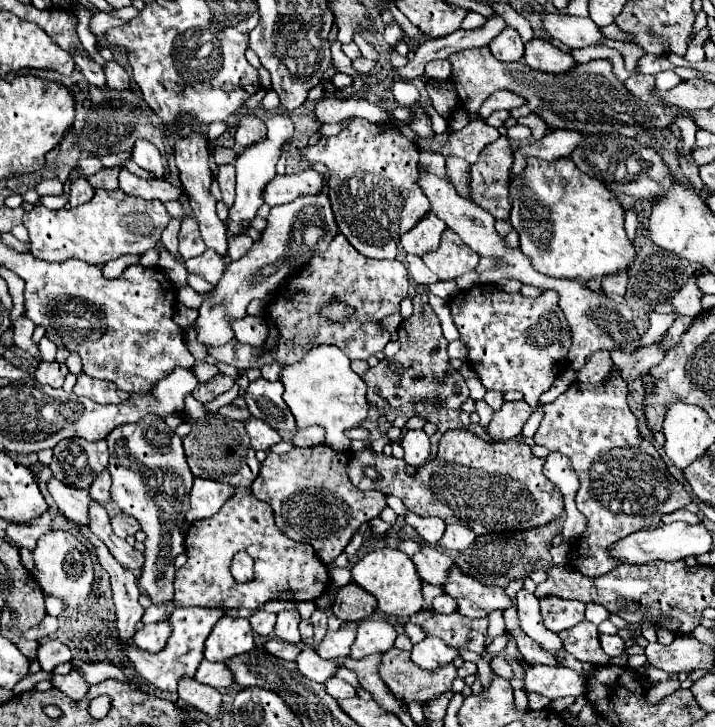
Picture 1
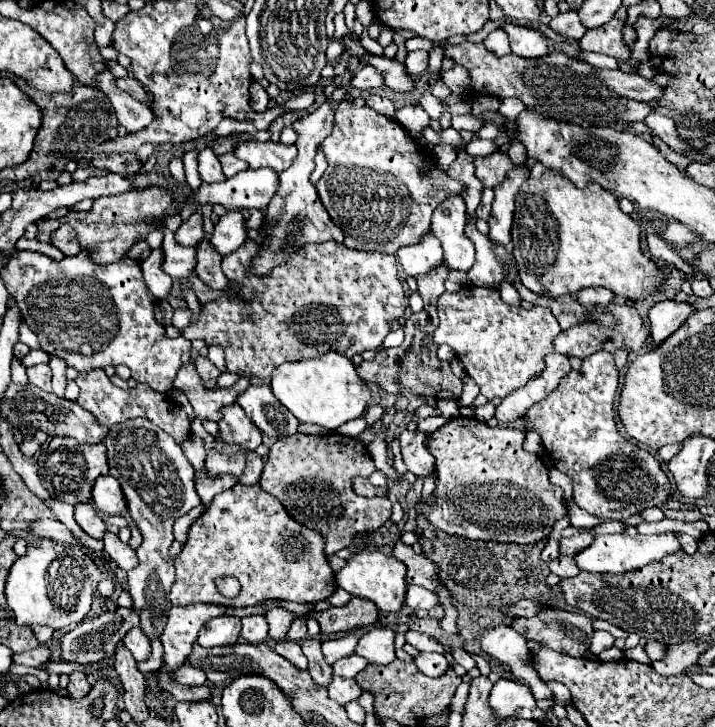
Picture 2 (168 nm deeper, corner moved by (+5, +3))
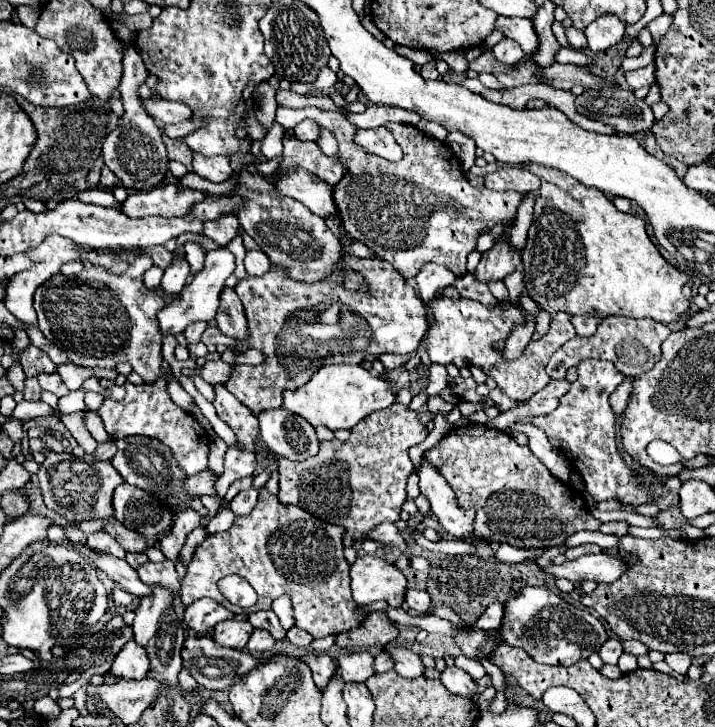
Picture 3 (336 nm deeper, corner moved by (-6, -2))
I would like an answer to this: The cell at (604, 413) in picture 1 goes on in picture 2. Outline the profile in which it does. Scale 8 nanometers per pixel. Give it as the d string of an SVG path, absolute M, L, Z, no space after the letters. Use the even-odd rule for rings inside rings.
M601 350L583 360L579 374L573 370L565 374L557 390L535 402L523 416L525 430L541 436L555 468L573 478L577 506L601 520L627 520L643 508L663 506L671 498L671 484L659 462L617 432L613 414L617 384L613 354Z

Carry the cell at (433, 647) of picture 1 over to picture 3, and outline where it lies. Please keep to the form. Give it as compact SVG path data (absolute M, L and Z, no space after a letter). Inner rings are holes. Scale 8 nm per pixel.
M456 665L446 667L446 669L440 673L440 681L444 683L444 687L446 687L450 693L454 693L454 695L464 695L464 697L472 697L472 695L476 693L476 687L478 687L476 681L470 679L470 675L468 675L464 669L456 667Z

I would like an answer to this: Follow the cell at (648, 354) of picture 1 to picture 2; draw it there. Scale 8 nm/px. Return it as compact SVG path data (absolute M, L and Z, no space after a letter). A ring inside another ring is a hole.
M675 300L657 302L649 310L651 332L653 332L651 346L659 346L665 338L669 338L669 334L673 334L693 312L695 306L689 302L675 302Z

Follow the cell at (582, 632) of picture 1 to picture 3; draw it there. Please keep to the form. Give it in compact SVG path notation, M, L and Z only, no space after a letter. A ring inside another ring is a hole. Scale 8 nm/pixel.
M526 587L522 593L508 599L500 633L506 639L506 643L524 649L536 663L546 663L546 665L574 665L580 659L588 659L592 653L598 653L598 649L608 639L604 625L586 607L572 605L544 587Z

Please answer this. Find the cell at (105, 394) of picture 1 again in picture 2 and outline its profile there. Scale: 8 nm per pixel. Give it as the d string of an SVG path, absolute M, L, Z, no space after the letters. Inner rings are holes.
M93 370L93 372L81 372L77 376L77 386L81 388L79 400L77 404L81 408L85 408L87 412L91 412L99 424L103 426L113 426L119 422L125 422L129 418L147 418L153 424L157 424L163 432L167 432L169 436L173 436L173 440L181 446L187 438L189 438L189 416L185 414L185 410L171 402L169 396L165 394L157 394L153 388L145 386L145 384L137 384L135 388L129 390L121 390L117 386L111 384L109 376L103 370Z

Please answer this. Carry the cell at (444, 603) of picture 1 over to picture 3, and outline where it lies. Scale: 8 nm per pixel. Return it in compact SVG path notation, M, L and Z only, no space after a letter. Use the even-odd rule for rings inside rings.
M408 589L406 593L406 603L410 609L418 611L418 615L424 615L432 607L432 597L428 591L422 589Z

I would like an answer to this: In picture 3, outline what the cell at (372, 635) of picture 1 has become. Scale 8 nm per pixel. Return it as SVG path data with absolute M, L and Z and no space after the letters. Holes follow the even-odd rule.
M394 645L386 653L394 661L394 671L398 675L408 677L408 679L416 679L416 677L424 675L424 665L422 665L420 657L414 651L406 649L404 645Z

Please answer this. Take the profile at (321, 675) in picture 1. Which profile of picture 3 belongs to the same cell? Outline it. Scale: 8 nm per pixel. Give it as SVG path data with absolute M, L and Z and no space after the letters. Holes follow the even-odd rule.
M380 653L374 657L374 671L376 673L386 673L392 669L392 659L386 653Z

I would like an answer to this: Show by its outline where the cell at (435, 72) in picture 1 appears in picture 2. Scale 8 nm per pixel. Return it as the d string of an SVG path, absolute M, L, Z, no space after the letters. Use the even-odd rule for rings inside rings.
M415 50L415 52L407 54L405 66L407 66L409 74L417 76L417 74L423 74L427 70L427 60L429 60L429 54L425 50Z

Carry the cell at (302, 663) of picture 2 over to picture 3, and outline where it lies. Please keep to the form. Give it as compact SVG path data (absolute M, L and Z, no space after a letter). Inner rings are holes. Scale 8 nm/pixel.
M308 653L308 655L304 655L302 659L304 659L304 663L308 663L308 667L312 669L312 673L314 673L314 683L316 683L320 689L324 689L324 687L328 685L328 679L332 677L332 673L334 673L334 669L336 669L332 657L326 655L326 653Z

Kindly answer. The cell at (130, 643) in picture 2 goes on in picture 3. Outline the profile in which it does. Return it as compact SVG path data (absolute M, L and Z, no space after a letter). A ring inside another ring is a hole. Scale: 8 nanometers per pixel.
M128 641L116 655L110 671L124 681L144 679L148 675L148 655L144 655L144 649L138 643Z

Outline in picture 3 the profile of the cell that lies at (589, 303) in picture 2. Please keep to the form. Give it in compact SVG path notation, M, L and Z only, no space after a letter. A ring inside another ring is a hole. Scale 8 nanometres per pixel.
M574 315L572 323L580 337L584 337L584 335L588 337L596 331L596 325L600 323L600 315Z

